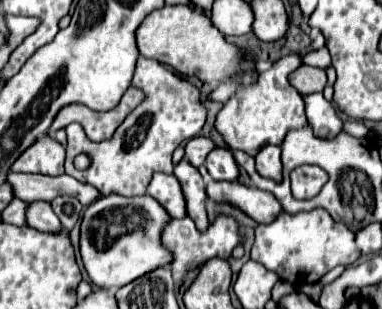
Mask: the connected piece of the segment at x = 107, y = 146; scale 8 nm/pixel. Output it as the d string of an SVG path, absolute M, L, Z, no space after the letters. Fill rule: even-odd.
M139 56L131 86L143 90L145 98L141 106L137 106L123 120L123 124L117 128L111 140L91 142L79 124L69 124L65 128L67 130L65 174L97 186L97 190L101 190L103 196L109 194L119 194L127 198L143 196L153 172L167 172L167 174L173 172L171 164L173 150L183 140L197 136L207 118L207 108L201 100L201 90L157 60ZM81 152L91 156L91 166L87 170L77 170L73 166L73 158Z

